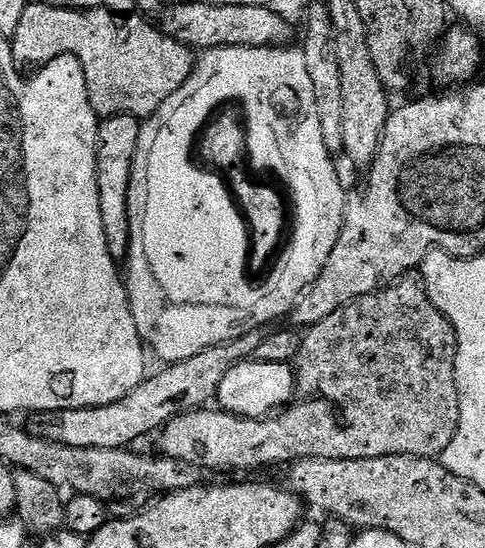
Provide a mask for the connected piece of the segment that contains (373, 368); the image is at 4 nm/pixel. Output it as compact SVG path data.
M407 273L401 279L394 280L388 287L374 291L371 295L360 297L356 301L346 303L332 317L324 317L316 325L305 328L302 335L300 353L294 360L294 398L285 409L264 419L241 419L221 409L203 409L189 411L168 421L157 436L157 450L162 455L176 461L187 462L188 465L201 467L203 472L210 471L258 471L261 467L274 467L277 463L293 465L300 459L367 459L368 457L388 457L389 455L411 455L425 459L438 459L448 449L450 440L458 431L458 409L452 398L452 352L457 348L458 338L452 325L432 305L426 292L426 285L417 274Z

